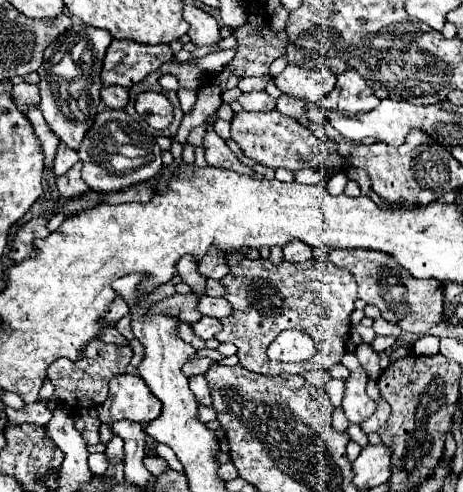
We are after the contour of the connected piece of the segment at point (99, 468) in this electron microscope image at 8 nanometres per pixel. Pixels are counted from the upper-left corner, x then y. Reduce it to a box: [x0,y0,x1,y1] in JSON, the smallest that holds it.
[89,453,109,475]

